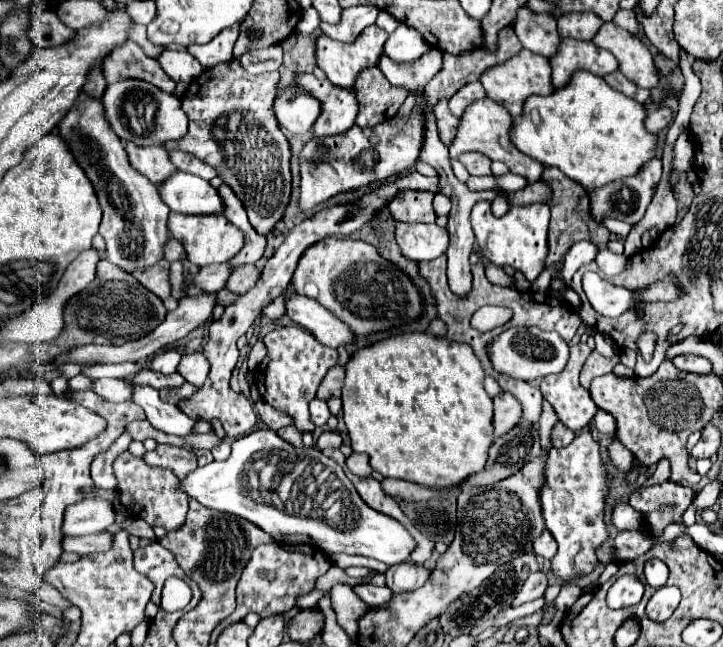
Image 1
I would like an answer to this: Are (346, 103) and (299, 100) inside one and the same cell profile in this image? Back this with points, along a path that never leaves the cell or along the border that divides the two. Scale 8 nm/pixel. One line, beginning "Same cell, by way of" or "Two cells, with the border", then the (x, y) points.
Two cells, with the border (296, 84), (301, 89), (314, 94), (315, 97), (319, 98), (319, 101), (322, 101), (322, 113), (312, 129)

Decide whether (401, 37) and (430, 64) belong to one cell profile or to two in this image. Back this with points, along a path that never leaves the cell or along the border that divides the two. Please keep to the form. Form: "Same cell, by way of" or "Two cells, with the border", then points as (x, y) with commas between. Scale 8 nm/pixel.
Two cells, with the border (384, 54), (387, 55), (387, 57), (390, 57), (391, 61), (395, 61), (396, 64), (414, 64), (416, 60), (423, 58), (424, 54), (430, 48)

